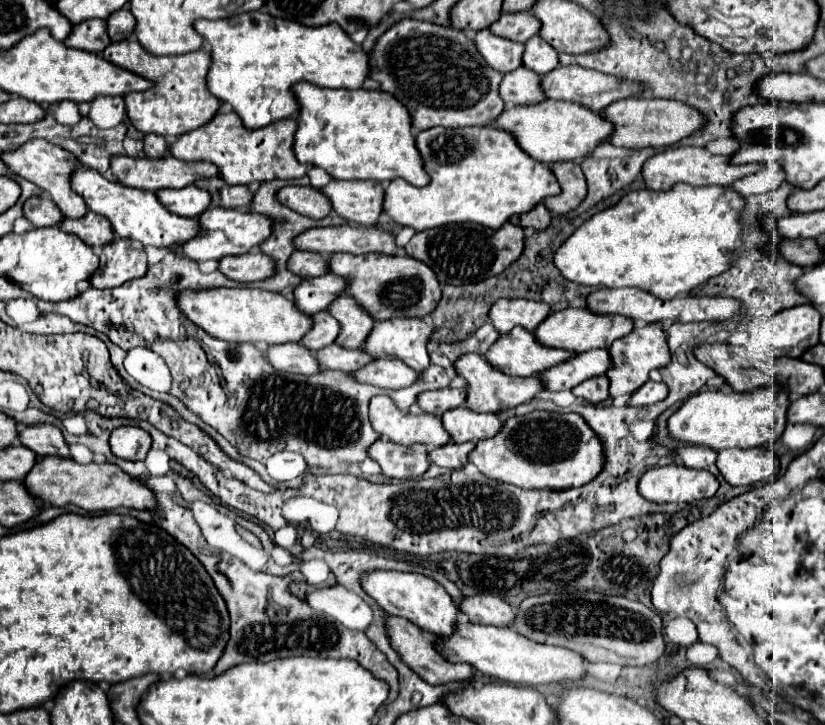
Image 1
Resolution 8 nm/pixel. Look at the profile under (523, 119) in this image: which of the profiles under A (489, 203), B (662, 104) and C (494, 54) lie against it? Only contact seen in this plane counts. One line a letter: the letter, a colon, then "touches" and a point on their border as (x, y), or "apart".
A: touches (518, 145)
B: touches (610, 122)
C: apart

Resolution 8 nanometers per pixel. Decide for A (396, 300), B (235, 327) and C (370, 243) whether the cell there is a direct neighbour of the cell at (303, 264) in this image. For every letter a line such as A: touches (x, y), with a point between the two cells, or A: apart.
A: touches (327, 262)
B: apart
C: touches (312, 251)

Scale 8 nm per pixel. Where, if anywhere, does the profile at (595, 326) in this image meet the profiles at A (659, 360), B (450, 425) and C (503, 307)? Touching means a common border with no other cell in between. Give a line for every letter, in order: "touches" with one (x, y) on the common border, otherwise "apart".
A: touches (620, 337)
B: apart
C: touches (541, 322)

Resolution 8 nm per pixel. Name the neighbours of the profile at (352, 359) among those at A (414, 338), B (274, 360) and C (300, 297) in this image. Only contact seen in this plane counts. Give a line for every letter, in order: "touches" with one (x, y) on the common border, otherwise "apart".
A: touches (367, 353)
B: touches (316, 362)
C: apart

